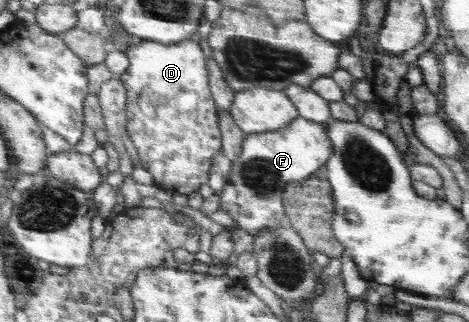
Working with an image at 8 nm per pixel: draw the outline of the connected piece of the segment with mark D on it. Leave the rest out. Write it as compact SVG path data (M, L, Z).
M197 40L169 46L143 42L129 46L126 52L131 57L131 66L121 80L128 90L129 134L143 167L152 174L155 185L173 193L192 195L207 182L213 156L222 152L223 147L219 109L211 98L207 78L208 60Z

